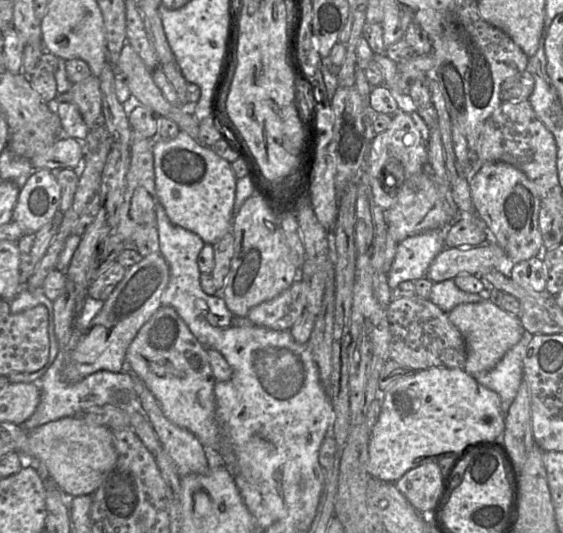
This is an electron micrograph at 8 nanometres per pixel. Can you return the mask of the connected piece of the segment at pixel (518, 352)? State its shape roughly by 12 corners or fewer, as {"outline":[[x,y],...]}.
{"outline":[[533,334],[494,368],[473,376],[498,394],[505,416],[522,382],[523,358]]}

